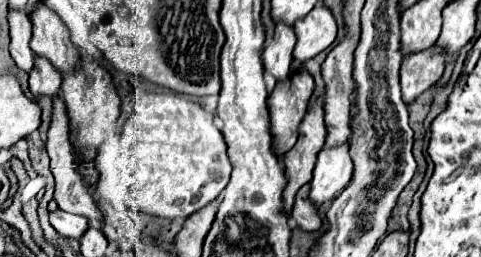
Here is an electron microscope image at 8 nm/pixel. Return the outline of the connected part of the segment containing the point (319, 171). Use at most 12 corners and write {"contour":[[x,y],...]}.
{"contour":[[348,144],[322,148],[310,182],[316,206],[350,182]]}

